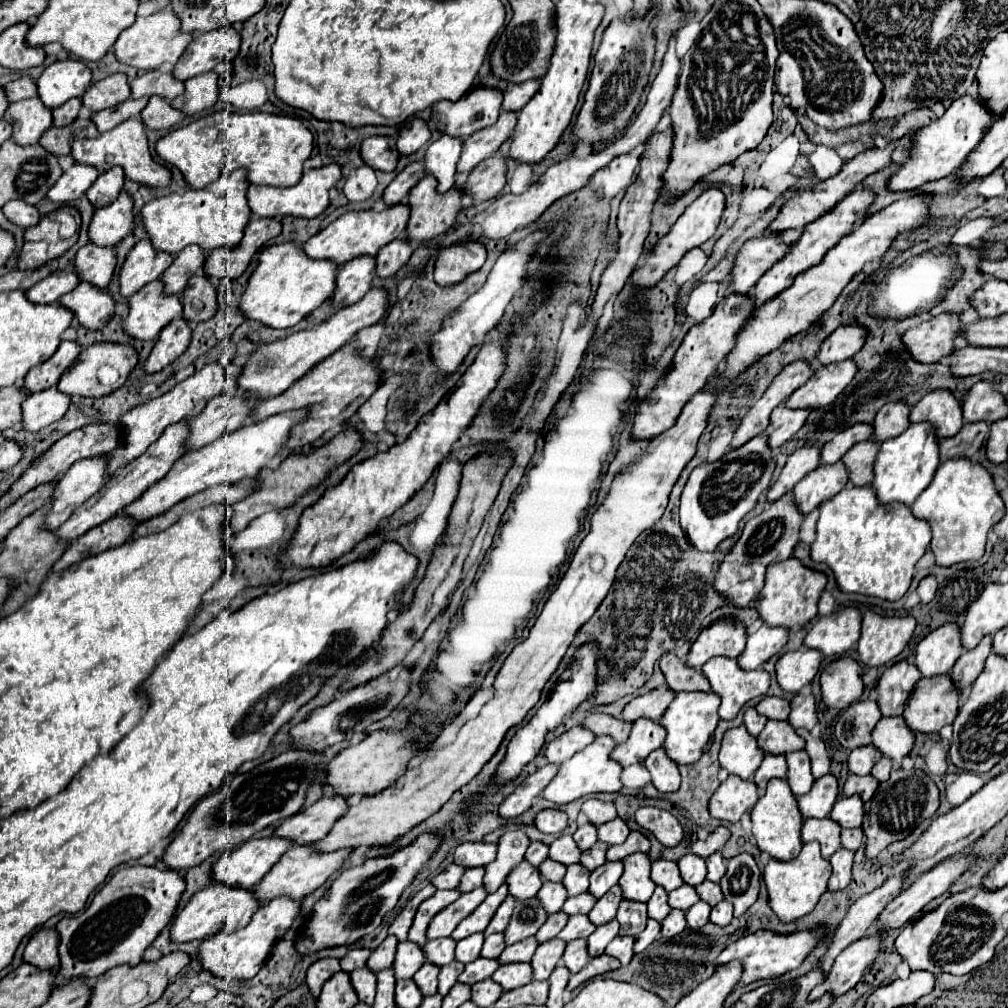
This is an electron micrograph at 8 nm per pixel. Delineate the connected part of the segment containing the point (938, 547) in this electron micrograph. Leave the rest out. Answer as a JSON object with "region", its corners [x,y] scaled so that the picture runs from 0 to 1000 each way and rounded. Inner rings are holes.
{"region":[[[949,454],[930,464],[920,486],[916,486],[910,492],[910,498],[906,498],[904,510],[922,518],[926,528],[922,544],[928,552],[928,560],[941,563],[945,560],[971,556],[975,552],[979,528],[995,514],[997,500],[985,482],[983,470],[973,460],[965,460],[959,454]]]}

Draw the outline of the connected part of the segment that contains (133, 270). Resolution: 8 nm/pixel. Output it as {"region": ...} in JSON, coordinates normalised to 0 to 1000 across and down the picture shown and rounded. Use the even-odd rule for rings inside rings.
{"region":[[[148,238],[136,240],[118,268],[120,294],[128,296],[144,282],[156,278],[170,260],[172,256],[168,256],[168,252],[152,252],[152,248],[148,248]]]}

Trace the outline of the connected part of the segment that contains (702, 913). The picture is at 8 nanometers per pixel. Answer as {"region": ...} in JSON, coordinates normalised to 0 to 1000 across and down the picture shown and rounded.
{"region":[[[691,895],[682,907],[682,919],[686,923],[695,923],[701,915],[703,915],[703,905],[705,905],[705,899],[699,899],[699,895]]]}

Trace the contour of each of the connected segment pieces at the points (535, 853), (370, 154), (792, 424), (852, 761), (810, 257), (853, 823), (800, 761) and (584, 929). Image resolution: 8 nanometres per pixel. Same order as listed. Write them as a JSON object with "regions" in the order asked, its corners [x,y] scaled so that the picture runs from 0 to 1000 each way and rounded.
{"regions":[[[[527,835],[523,845],[521,845],[521,853],[527,857],[527,859],[535,859],[539,853],[541,853],[541,843],[545,843],[541,837],[537,835]]],[[[376,135],[364,137],[358,143],[356,153],[364,165],[368,165],[372,169],[380,169],[380,171],[390,171],[394,165],[394,159],[396,159],[396,153],[394,153],[390,141],[386,137],[376,137]]],[[[779,401],[771,403],[765,409],[765,427],[761,429],[761,442],[773,444],[777,438],[781,438],[797,421],[803,409],[797,407],[779,407]]],[[[852,740],[850,744],[846,744],[840,752],[840,762],[844,768],[850,770],[858,770],[864,766],[866,758],[870,756],[870,752],[874,752],[874,748],[870,748],[866,744],[866,740]]],[[[858,187],[846,188],[846,190],[844,190],[842,194],[838,194],[830,204],[826,204],[820,212],[816,212],[814,216],[811,216],[811,218],[805,220],[803,224],[799,224],[797,230],[795,230],[795,236],[787,242],[787,246],[785,246],[773,260],[769,260],[769,264],[763,266],[763,268],[755,274],[755,278],[751,280],[751,284],[747,286],[745,298],[747,298],[749,306],[753,306],[753,304],[759,302],[761,298],[769,296],[771,292],[775,292],[779,286],[783,286],[783,284],[787,282],[787,278],[789,278],[791,272],[795,272],[795,270],[801,268],[803,264],[814,260],[814,256],[820,252],[820,248],[824,248],[824,246],[832,240],[832,236],[836,236],[838,232],[842,232],[842,230],[848,226],[848,222],[852,222],[852,220],[858,218],[858,208],[860,208],[862,202],[866,200],[866,196],[868,196],[868,192],[866,192],[864,188],[858,188]]],[[[834,792],[822,806],[822,812],[830,815],[834,821],[852,821],[856,812],[856,796],[854,792]]],[[[793,744],[793,746],[781,748],[779,754],[781,754],[781,778],[789,790],[797,790],[799,786],[805,784],[809,774],[805,770],[803,750],[797,744]]],[[[572,907],[572,909],[564,911],[563,919],[553,927],[553,931],[559,935],[566,935],[572,931],[582,931],[588,923],[590,923],[590,919],[584,915],[584,911],[578,907]]]]}

